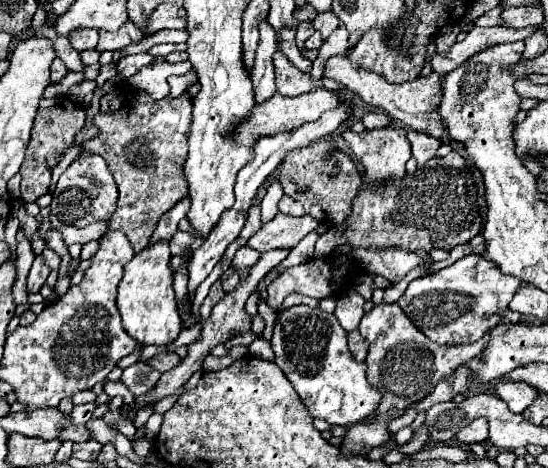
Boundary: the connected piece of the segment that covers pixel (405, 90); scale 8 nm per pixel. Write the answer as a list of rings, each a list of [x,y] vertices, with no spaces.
[[[337,54],[333,58],[329,58],[325,62],[325,70],[323,70],[323,76],[325,78],[331,78],[335,82],[341,82],[345,84],[353,94],[359,94],[367,104],[371,106],[377,106],[377,108],[383,108],[393,120],[397,122],[403,122],[407,128],[415,130],[415,132],[423,132],[423,134],[429,134],[429,136],[435,136],[439,138],[441,142],[449,142],[453,144],[454,148],[462,154],[464,157],[468,156],[464,152],[461,144],[457,144],[447,126],[443,124],[443,118],[439,114],[439,104],[443,100],[443,88],[439,84],[441,76],[431,72],[427,78],[415,78],[411,82],[403,82],[403,84],[393,84],[393,82],[387,82],[383,80],[379,74],[375,72],[369,72],[369,70],[363,70],[361,66],[357,66],[355,62],[351,62],[347,58],[347,54]]]

